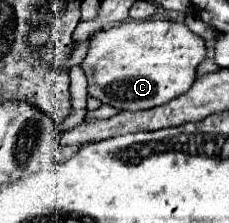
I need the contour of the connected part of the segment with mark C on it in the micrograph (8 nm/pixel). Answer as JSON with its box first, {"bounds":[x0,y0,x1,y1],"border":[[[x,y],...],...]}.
{"bounds":[82,20,206,110],"border":[[[132,20],[120,22],[110,30],[98,32],[90,40],[88,56],[82,66],[88,76],[88,92],[90,96],[110,104],[118,110],[146,110],[158,104],[166,104],[176,96],[184,94],[198,78],[198,64],[206,58],[206,42],[196,36],[184,22],[174,20]]]}

